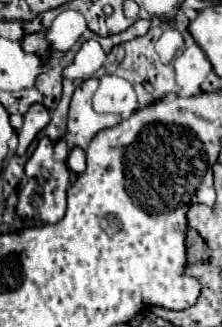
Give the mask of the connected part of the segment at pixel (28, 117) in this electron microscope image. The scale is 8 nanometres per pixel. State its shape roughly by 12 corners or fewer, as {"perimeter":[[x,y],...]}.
{"perimeter":[[34,103],[24,115],[18,155],[26,153],[32,139],[48,125],[50,113]]}

